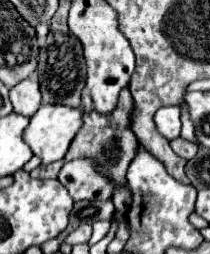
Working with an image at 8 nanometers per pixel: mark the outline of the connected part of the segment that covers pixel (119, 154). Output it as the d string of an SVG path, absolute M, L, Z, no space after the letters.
M122 90L120 94L120 106L112 112L112 118L104 118L104 116L98 116L98 114L84 114L84 124L82 128L78 130L76 138L72 140L72 146L68 150L68 154L60 160L60 162L52 162L52 164L42 164L38 166L36 170L32 170L32 178L56 178L60 168L68 162L68 160L74 160L74 158L96 158L96 162L100 162L102 166L102 174L108 174L108 178L114 180L116 186L124 186L126 184L126 168L128 164L132 162L132 158L136 156L136 148L138 148L138 140L136 136L132 134L130 128L130 114L132 114L132 96L126 90Z

